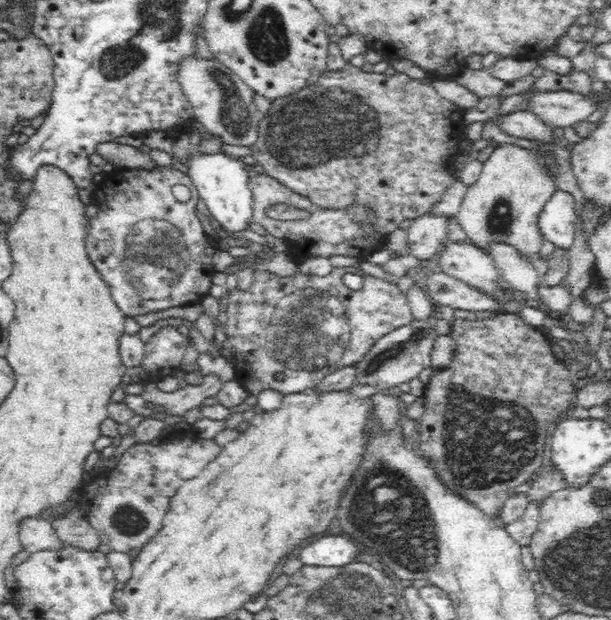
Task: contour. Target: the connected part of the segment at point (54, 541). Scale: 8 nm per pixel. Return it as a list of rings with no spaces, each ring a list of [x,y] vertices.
[[[24,517],[18,522],[19,540],[23,550],[30,554],[41,550],[58,548],[62,542],[50,521],[38,517]]]

